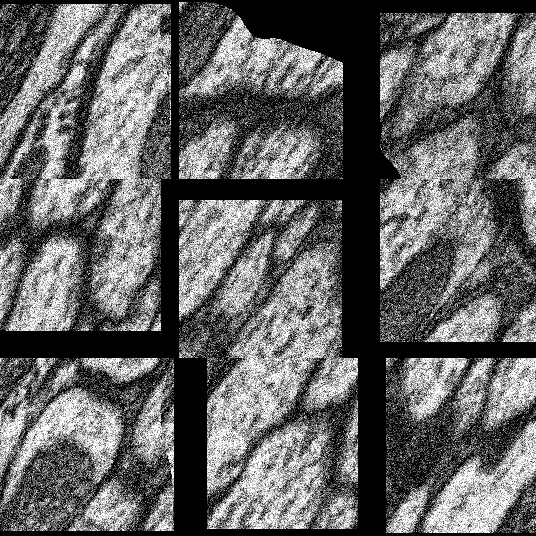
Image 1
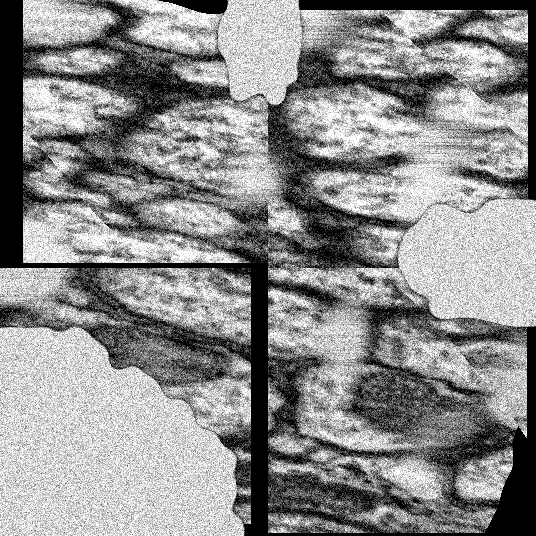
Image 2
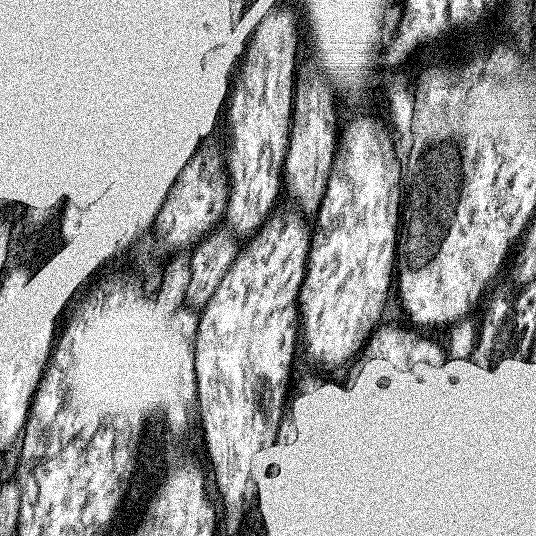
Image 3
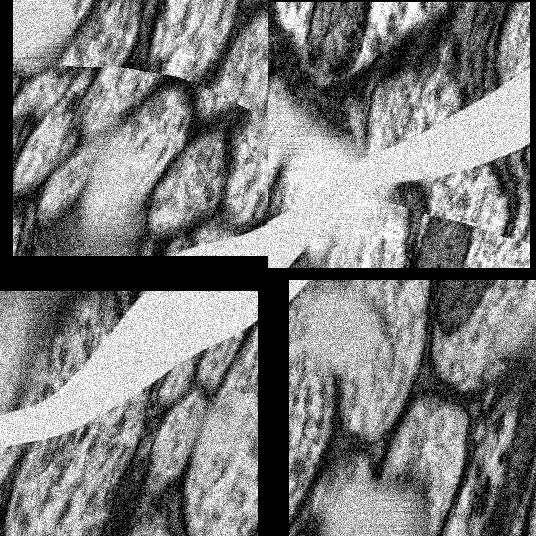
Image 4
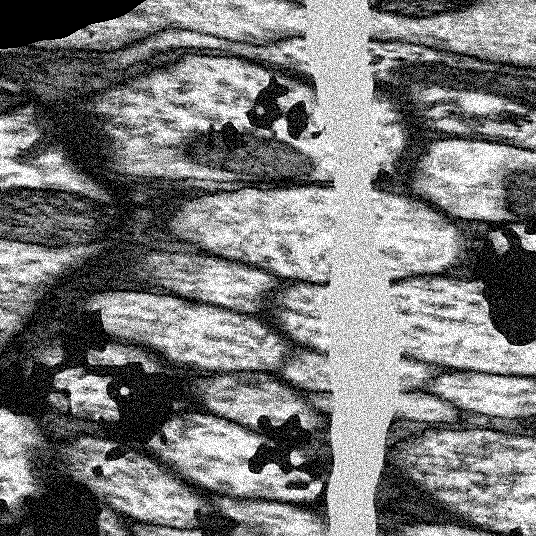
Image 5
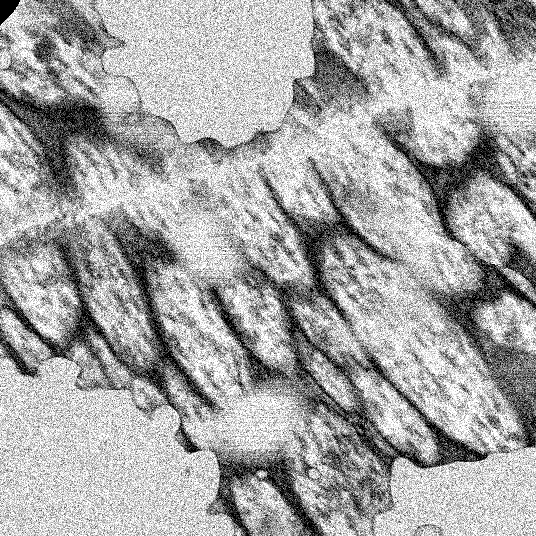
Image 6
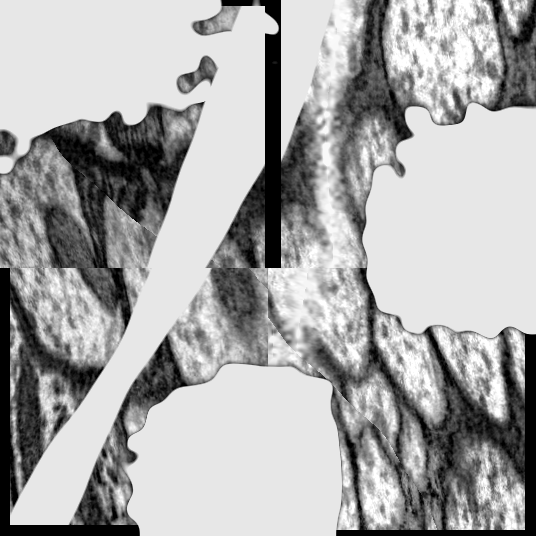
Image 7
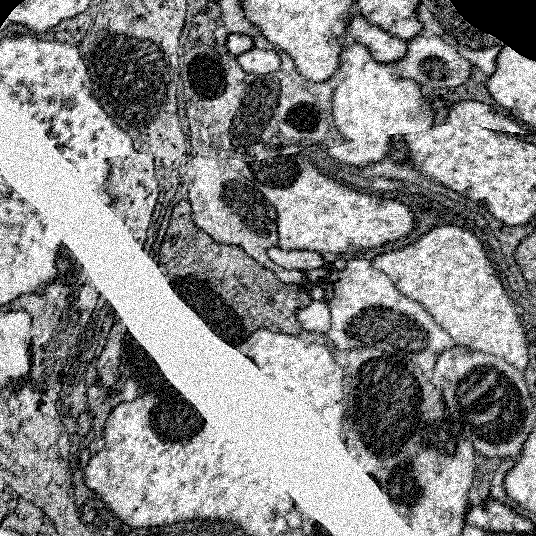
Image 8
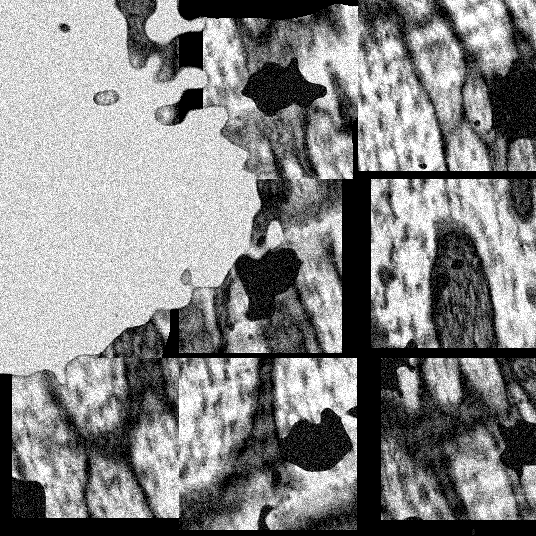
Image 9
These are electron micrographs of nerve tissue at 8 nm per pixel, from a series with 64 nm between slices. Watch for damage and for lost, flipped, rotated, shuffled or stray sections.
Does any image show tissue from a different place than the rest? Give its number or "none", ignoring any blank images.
8

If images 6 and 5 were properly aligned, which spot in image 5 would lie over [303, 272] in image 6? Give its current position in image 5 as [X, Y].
[286, 343]

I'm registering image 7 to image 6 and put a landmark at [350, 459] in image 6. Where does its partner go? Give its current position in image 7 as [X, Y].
[467, 499]

